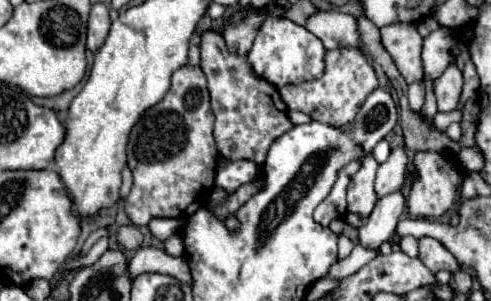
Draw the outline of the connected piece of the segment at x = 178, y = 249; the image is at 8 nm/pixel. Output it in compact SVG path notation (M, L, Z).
M178 234L170 236L168 240L164 240L164 248L172 256L182 256L184 254L184 244L182 244L182 238Z

